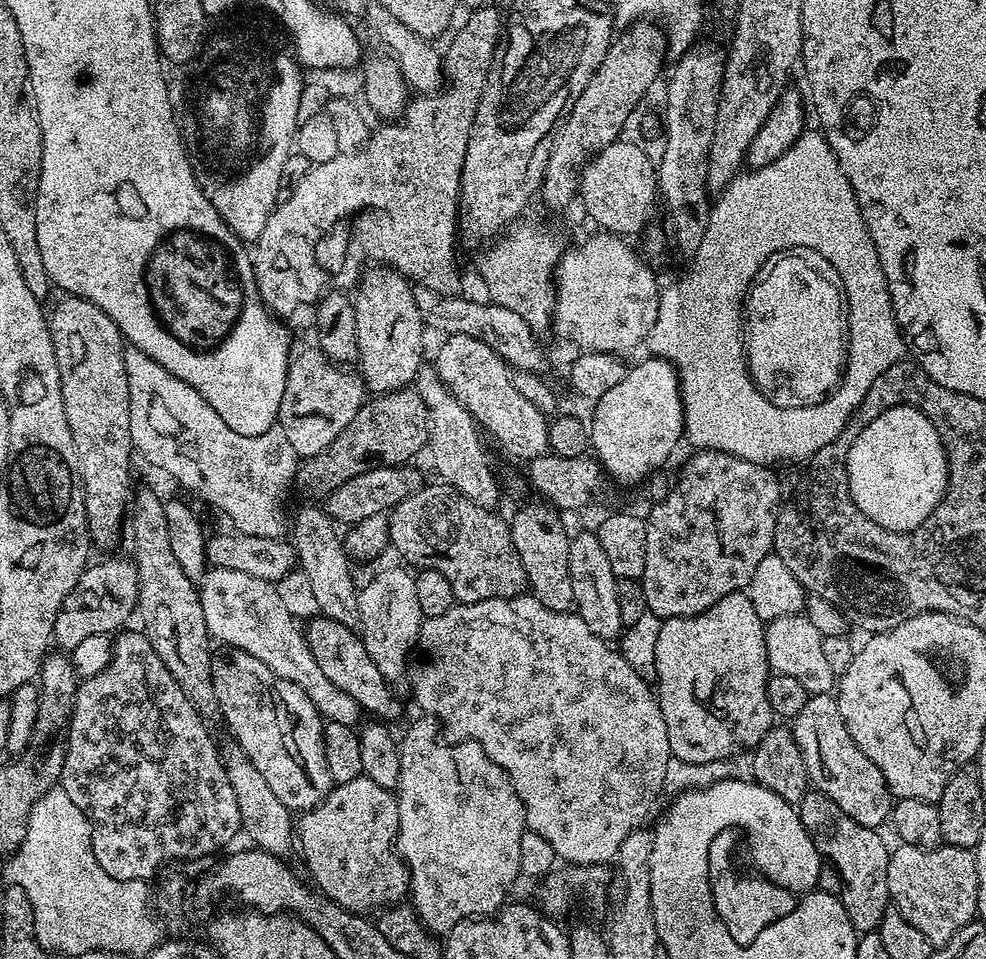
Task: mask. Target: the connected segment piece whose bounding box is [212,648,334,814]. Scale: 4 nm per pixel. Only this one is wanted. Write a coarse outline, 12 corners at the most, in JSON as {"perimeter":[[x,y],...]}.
{"perimeter":[[228,648],[212,662],[219,715],[282,806],[334,785],[320,711]]}

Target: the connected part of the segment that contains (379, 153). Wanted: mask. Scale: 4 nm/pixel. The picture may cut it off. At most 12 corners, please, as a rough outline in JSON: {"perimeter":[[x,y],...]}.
{"perimeter":[[471,9],[447,87],[311,165],[252,257],[285,318],[367,256],[461,295],[460,175],[502,40]]}

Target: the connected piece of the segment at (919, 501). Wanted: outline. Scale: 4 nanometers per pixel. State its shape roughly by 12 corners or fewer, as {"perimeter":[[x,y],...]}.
{"perimeter":[[914,402],[860,440],[840,478],[840,506],[888,528],[932,510],[948,458]]}

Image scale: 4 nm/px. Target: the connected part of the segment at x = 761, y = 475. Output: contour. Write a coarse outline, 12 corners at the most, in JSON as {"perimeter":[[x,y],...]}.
{"perimeter":[[696,450],[647,513],[646,606],[697,616],[772,552],[771,467]]}

